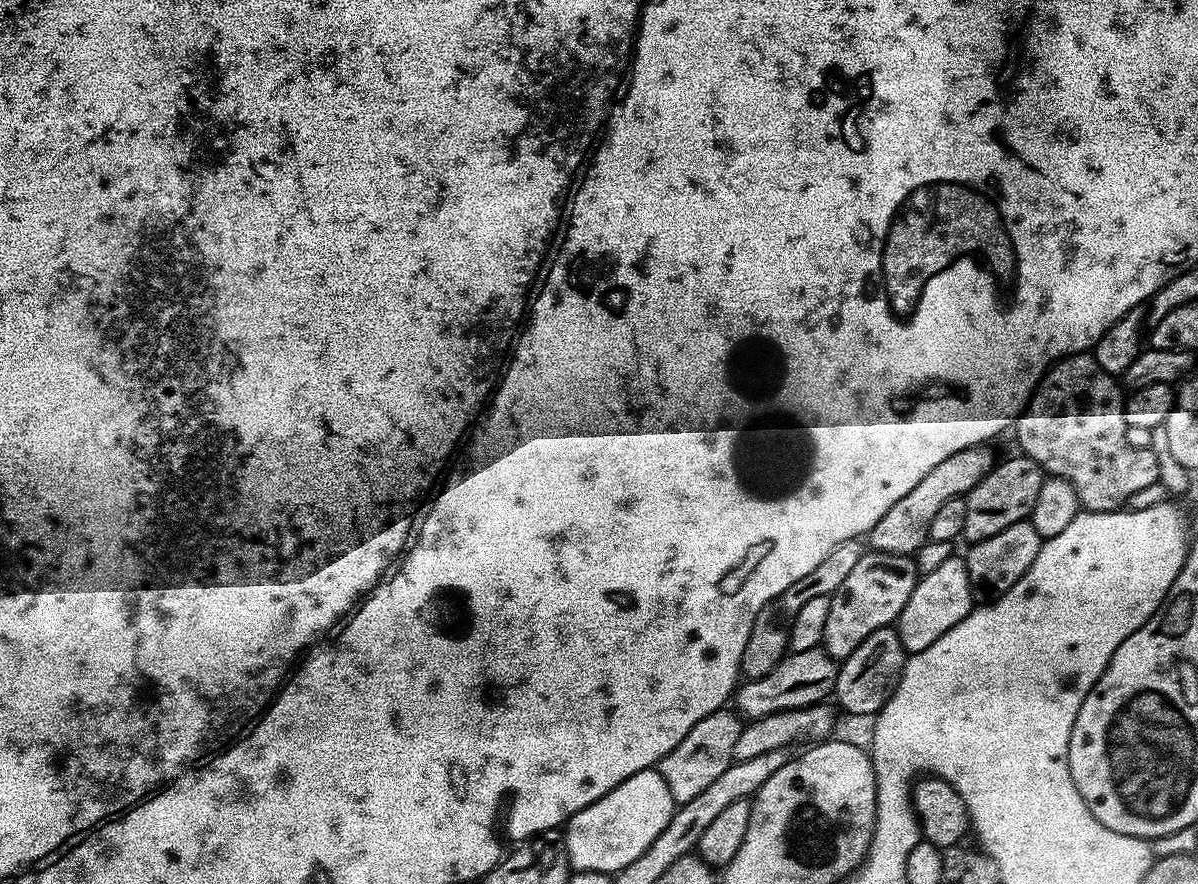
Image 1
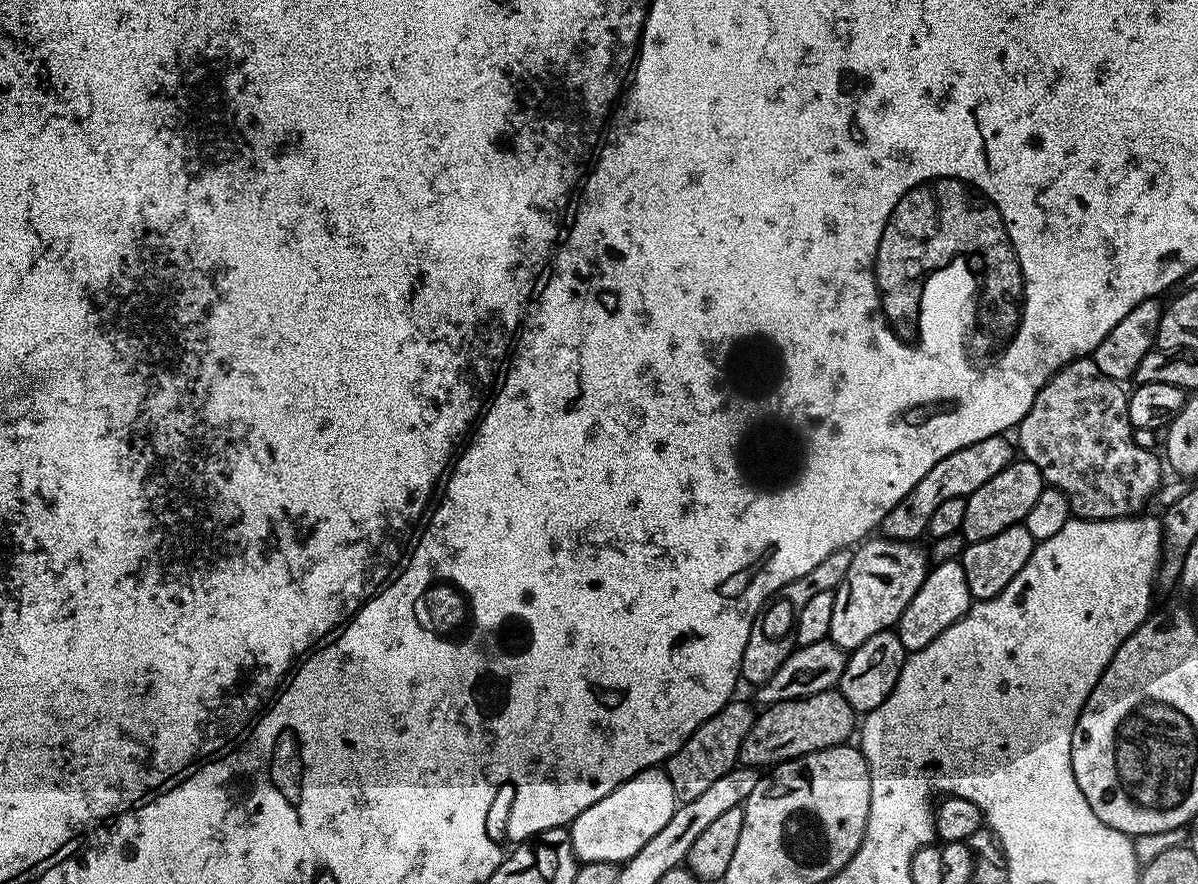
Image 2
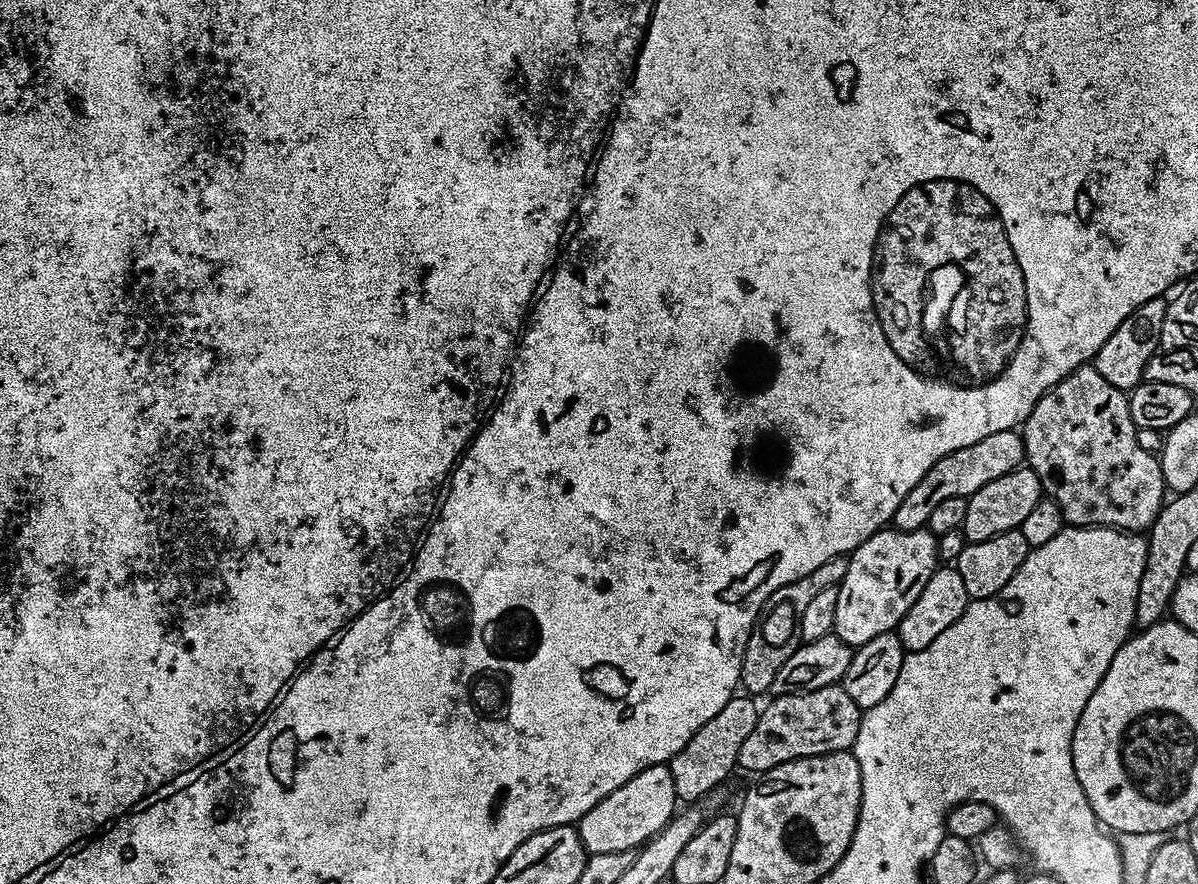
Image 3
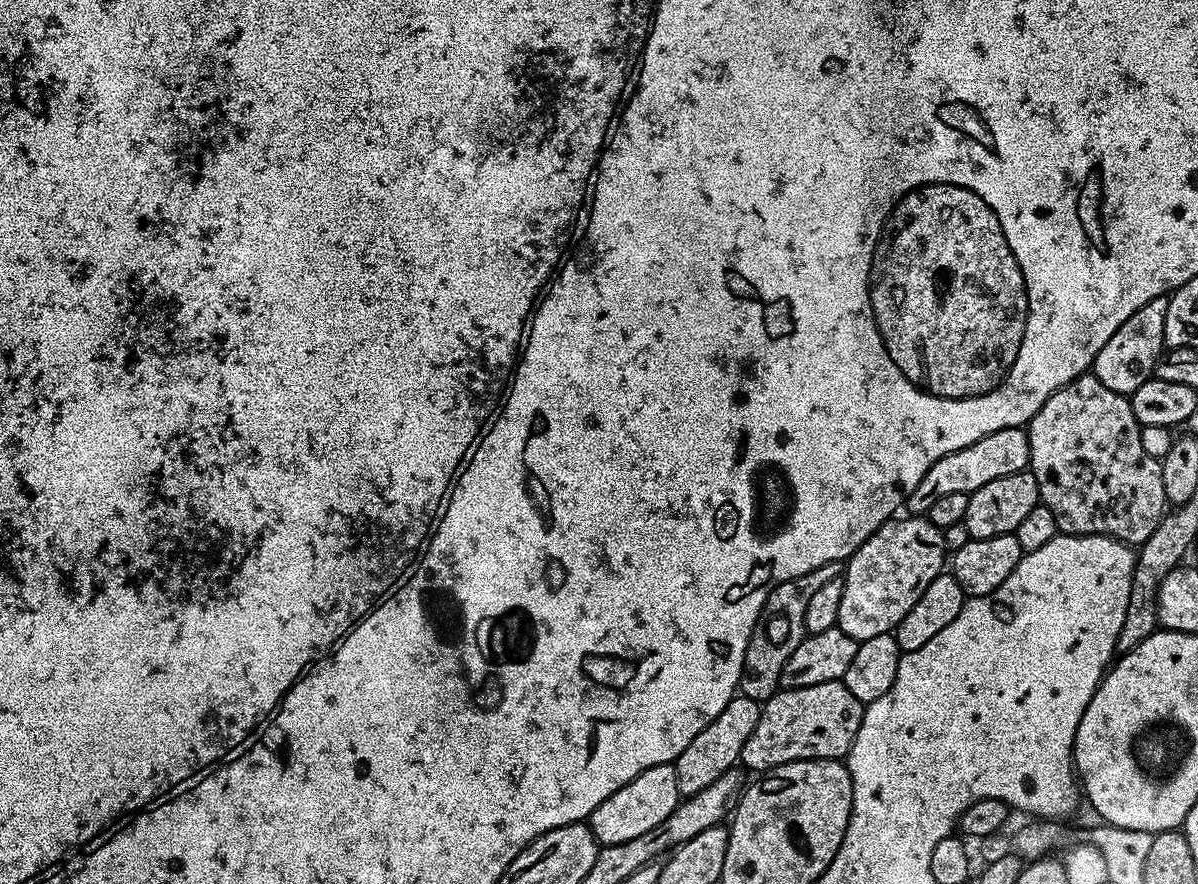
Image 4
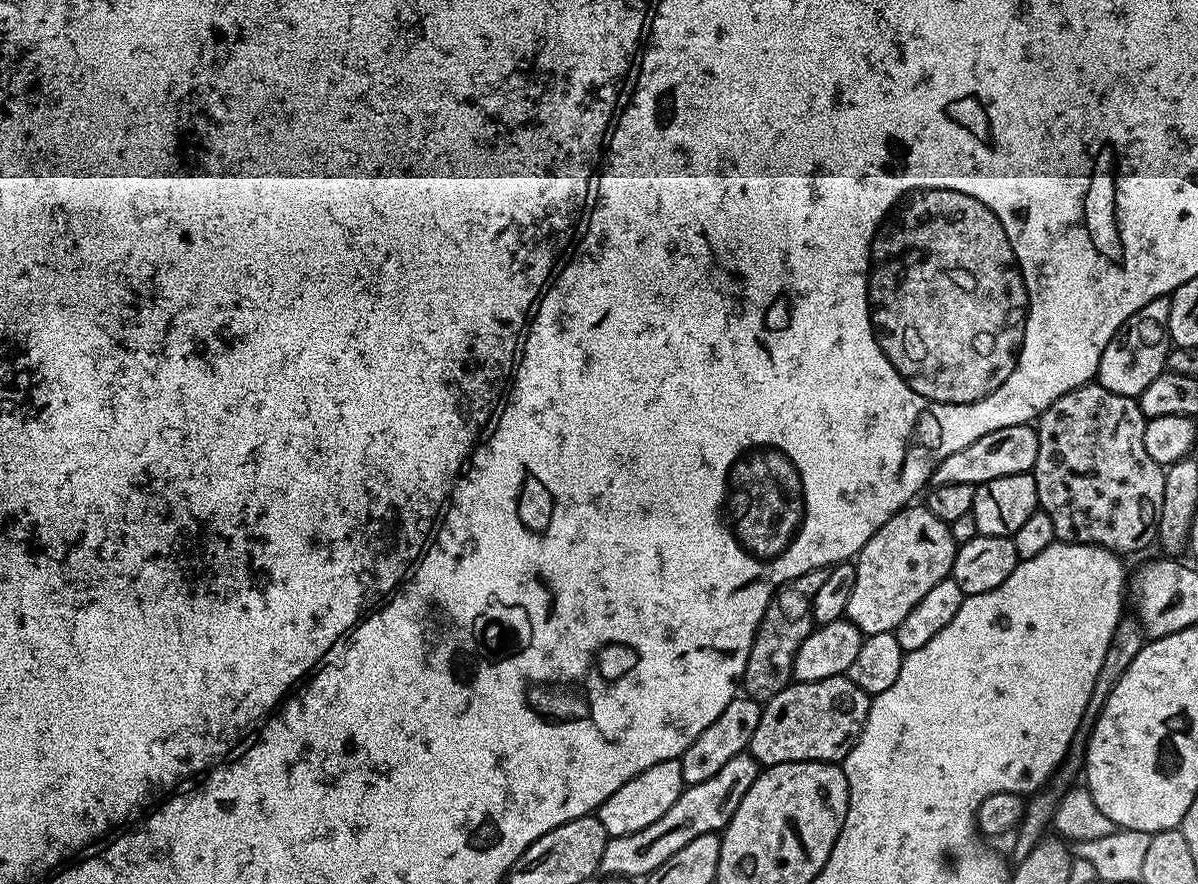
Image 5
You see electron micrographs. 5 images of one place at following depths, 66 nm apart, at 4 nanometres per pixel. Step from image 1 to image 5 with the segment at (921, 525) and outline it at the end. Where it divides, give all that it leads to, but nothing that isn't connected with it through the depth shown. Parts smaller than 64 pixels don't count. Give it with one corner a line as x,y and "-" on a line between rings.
1031,423
1011,424
994,430
982,438
970,442
970,446
944,457
942,463
933,468
930,480
933,485
949,484
950,482
978,485
982,482
990,482
990,478
1002,478
1006,474
1031,472
1037,458
1036,428

